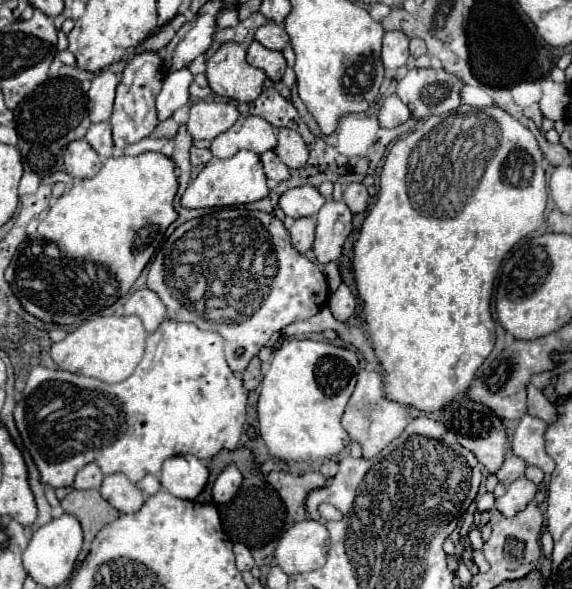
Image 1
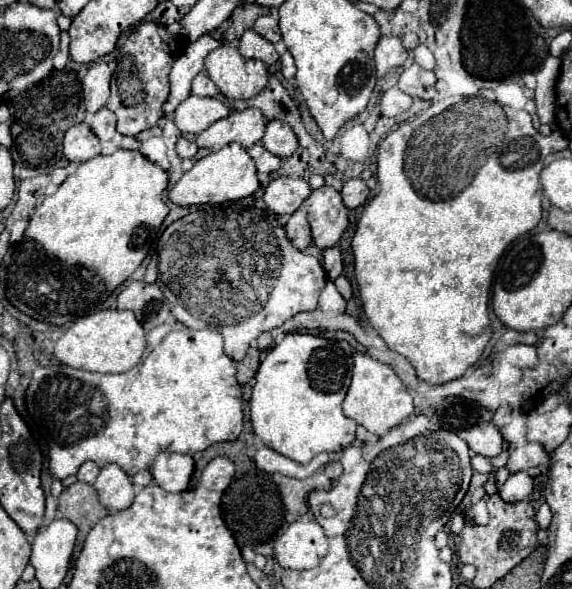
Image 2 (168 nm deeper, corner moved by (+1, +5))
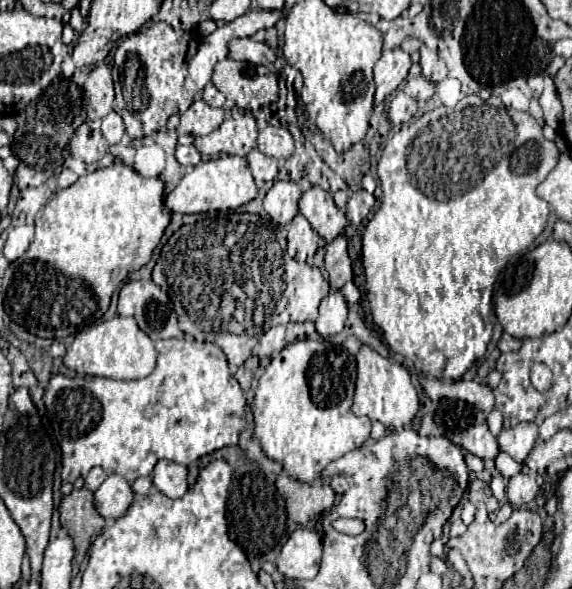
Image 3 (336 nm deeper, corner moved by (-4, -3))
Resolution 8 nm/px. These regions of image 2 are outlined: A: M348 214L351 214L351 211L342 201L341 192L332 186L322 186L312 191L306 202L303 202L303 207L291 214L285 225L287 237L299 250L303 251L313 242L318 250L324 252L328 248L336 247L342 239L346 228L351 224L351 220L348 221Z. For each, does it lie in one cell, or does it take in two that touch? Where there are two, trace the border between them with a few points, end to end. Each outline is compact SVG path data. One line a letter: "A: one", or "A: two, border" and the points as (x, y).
A: two, border (302, 208), (305, 210), (308, 218), (313, 241)

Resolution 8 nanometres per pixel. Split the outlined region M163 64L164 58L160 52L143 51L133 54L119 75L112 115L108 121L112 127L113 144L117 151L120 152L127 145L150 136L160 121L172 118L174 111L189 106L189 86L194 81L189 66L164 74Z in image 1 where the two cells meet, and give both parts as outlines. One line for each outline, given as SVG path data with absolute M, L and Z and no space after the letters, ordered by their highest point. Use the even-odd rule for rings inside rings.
M143 51L133 54L132 59L127 61L127 65L119 75L112 115L108 121L112 127L113 144L117 151L120 152L127 145L150 136L153 130L159 126L156 97L163 86L165 76L162 71L163 64L164 58L160 52Z
M189 66L165 74L161 92L156 97L159 121L166 121L172 118L174 111L189 106L189 86L193 81L194 75L189 71Z

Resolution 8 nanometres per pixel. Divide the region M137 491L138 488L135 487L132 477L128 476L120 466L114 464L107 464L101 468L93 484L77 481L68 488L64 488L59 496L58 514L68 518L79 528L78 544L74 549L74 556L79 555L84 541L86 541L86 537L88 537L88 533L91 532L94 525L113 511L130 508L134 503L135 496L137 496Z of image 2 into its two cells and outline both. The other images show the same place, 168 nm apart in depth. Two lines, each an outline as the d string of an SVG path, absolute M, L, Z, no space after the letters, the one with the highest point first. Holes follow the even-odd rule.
M107 464L100 469L93 486L98 493L99 501L111 512L130 508L138 491L132 477L114 464Z
M77 481L60 493L58 514L68 518L79 528L78 544L74 549L74 556L77 556L83 548L88 533L98 521L110 515L111 510L99 501L93 484Z

